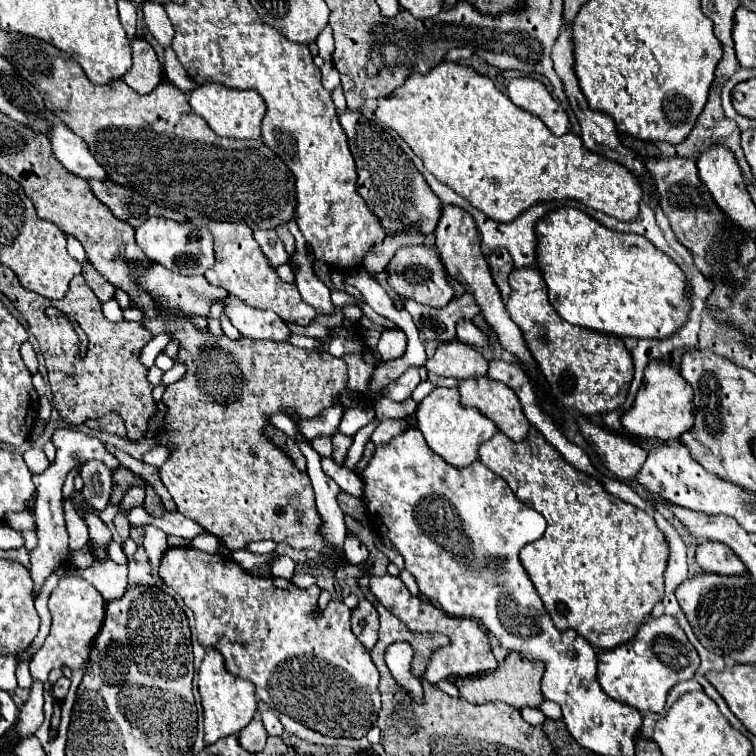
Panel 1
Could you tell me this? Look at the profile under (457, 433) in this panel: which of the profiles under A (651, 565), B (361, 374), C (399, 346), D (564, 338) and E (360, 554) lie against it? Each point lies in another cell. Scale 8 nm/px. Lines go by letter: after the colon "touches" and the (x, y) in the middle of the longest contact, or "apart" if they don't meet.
A: touches (484, 442)
B: apart
C: apart
D: apart
E: apart

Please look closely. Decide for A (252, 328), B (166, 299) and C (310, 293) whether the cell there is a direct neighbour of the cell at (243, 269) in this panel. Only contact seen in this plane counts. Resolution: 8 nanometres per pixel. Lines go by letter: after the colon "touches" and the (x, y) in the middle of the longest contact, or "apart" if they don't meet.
A: touches (259, 308)
B: touches (216, 285)
C: touches (304, 300)

